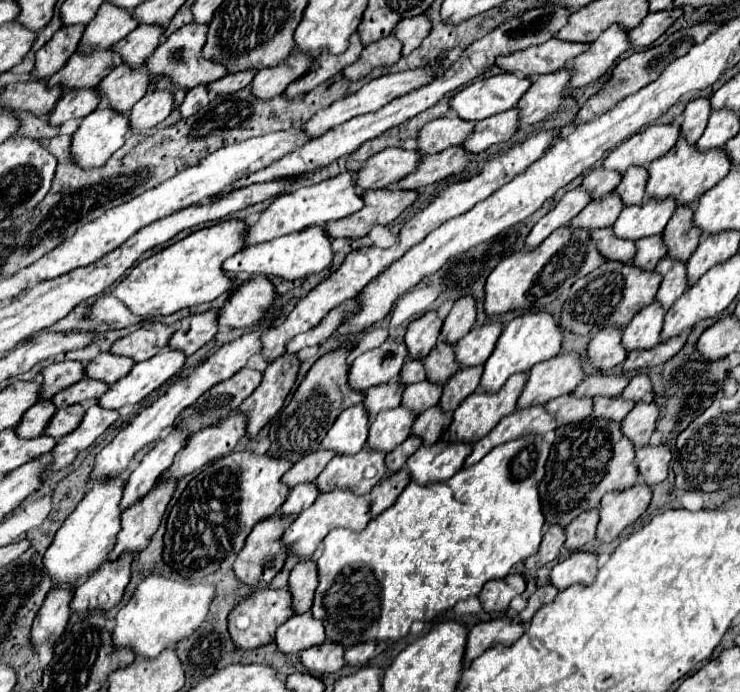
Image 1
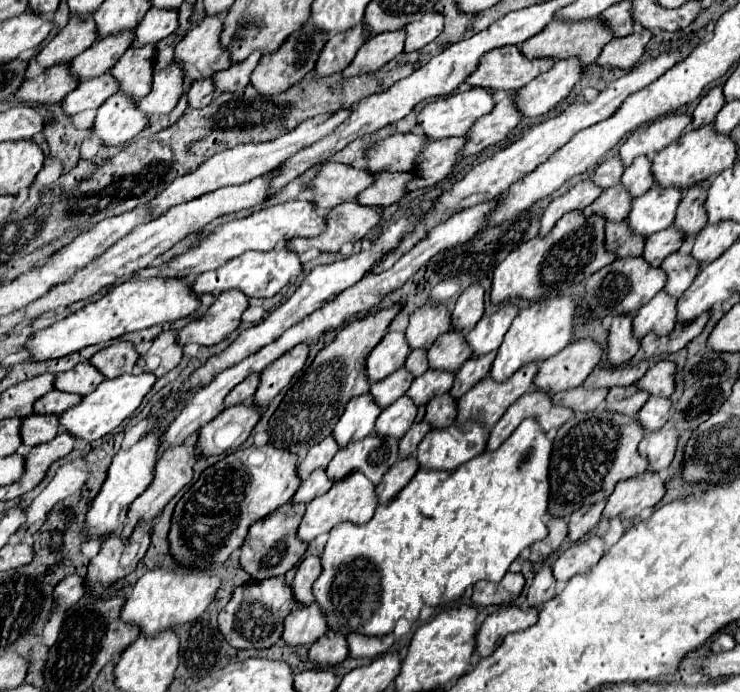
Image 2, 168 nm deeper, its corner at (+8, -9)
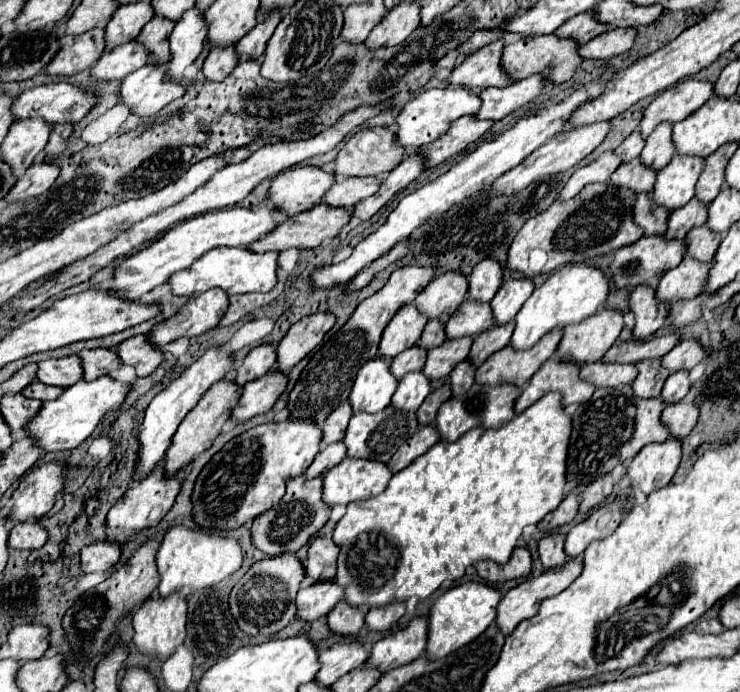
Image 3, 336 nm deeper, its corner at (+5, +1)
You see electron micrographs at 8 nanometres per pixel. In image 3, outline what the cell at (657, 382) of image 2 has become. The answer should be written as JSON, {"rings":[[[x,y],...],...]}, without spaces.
{"rings":[[[696,340],[678,342],[666,356],[662,356],[662,368],[668,372],[692,370],[704,358],[704,350]]]}

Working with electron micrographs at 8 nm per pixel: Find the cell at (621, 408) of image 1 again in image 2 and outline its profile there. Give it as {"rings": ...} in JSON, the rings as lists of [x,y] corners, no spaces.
{"rings":[[[635,384],[631,386],[617,386],[611,388],[609,396],[607,396],[607,410],[609,412],[619,412],[619,414],[627,414],[627,416],[635,416],[639,412],[639,408],[643,408],[643,404],[649,400],[649,392],[639,390]]]}

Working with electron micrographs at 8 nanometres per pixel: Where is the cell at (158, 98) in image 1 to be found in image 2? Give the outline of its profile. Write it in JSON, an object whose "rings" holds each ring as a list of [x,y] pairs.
{"rings":[[[173,60],[167,68],[153,76],[153,90],[139,100],[139,108],[151,118],[167,114],[175,108],[179,96],[183,94],[183,70]]]}

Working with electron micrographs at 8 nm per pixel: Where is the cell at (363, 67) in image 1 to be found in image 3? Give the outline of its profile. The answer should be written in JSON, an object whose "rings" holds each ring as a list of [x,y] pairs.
{"rings":[[[398,4],[392,8],[382,22],[366,38],[366,46],[376,50],[382,46],[396,46],[404,42],[420,26],[420,8],[418,4]]]}

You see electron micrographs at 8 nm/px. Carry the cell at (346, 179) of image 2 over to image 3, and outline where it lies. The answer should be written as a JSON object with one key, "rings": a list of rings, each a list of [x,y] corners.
{"rings":[[[304,166],[280,172],[270,186],[270,198],[288,216],[306,212],[322,202],[324,194],[336,182],[332,170],[320,166]]]}

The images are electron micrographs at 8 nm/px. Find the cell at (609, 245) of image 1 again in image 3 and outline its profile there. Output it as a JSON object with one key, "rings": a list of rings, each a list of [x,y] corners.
{"rings":[[[650,194],[636,196],[634,208],[634,224],[638,224],[644,230],[644,236],[660,236],[666,232],[666,208],[654,208],[650,204]]]}

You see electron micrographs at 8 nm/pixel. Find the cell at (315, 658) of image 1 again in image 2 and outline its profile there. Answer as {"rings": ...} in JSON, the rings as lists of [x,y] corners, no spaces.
{"rings":[[[327,630],[327,634],[323,634],[323,638],[319,638],[309,650],[311,662],[315,662],[319,666],[335,666],[335,664],[343,662],[347,658],[347,654],[349,654],[347,636],[335,634],[333,630]]]}

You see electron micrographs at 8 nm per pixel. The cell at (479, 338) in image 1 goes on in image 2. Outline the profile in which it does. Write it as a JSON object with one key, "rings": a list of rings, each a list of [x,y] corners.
{"rings":[[[511,300],[503,302],[497,312],[483,316],[477,326],[465,334],[469,346],[473,348],[473,356],[495,352],[501,346],[501,340],[507,334],[515,314],[519,314],[519,306],[515,300]]]}

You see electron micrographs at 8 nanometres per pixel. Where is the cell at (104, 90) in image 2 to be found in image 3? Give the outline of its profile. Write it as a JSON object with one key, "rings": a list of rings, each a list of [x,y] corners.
{"rings":[[[134,42],[118,46],[116,50],[104,52],[100,60],[90,68],[92,80],[122,80],[126,74],[142,68],[146,64],[146,52],[142,48],[134,48]]]}

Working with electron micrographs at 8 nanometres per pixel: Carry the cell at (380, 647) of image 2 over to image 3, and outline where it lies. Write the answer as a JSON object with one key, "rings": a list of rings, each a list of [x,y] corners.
{"rings":[[[390,604],[390,608],[374,608],[364,618],[364,626],[370,632],[388,632],[404,614],[404,604]]]}

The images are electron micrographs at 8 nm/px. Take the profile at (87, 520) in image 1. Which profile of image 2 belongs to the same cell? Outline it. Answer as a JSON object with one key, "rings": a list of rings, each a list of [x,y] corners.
{"rings":[[[151,430],[143,438],[139,438],[133,446],[121,448],[115,454],[115,458],[109,466],[107,480],[105,480],[101,492],[97,494],[97,498],[93,500],[89,512],[87,512],[87,522],[85,522],[87,536],[103,538],[105,534],[121,530],[125,526],[125,518],[127,518],[127,510],[129,510],[131,502],[141,492],[145,492],[147,486],[153,482],[153,470],[155,470],[155,464],[157,464],[161,438],[163,438],[163,430]]]}

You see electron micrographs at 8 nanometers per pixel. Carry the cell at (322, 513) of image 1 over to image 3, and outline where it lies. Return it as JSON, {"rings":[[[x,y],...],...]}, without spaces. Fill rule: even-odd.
{"rings":[[[342,460],[324,476],[322,500],[328,508],[336,504],[350,504],[368,500],[382,494],[388,486],[392,472],[384,462],[374,460]],[[348,478],[348,482],[344,480]]]}

